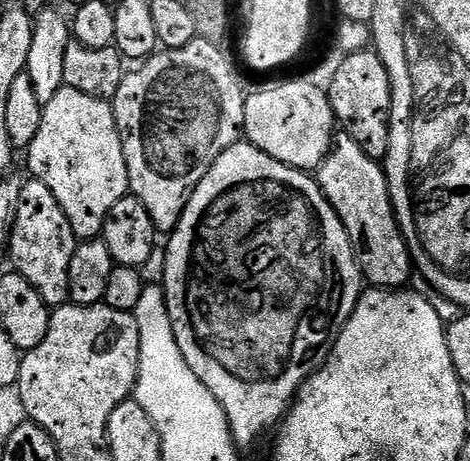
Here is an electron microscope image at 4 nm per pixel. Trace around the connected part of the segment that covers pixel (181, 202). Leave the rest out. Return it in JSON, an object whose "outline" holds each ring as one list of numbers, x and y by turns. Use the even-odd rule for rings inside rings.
{"outline":[[195,38,187,45,182,47,170,47,168,49,158,50,156,53,144,60,134,71,126,70,122,77,118,91,111,98,113,112,115,113,115,121,119,129,119,137,123,141,123,157,127,161,127,173,129,174,129,189,131,195,142,203,150,214,154,229,157,233,172,233,179,225,183,209,187,205,189,195,199,185,199,181,203,181,203,177,211,169,211,165,215,165,217,158,223,154,229,147,234,147,237,143,242,142,243,132,245,129,245,96,246,88,241,88,241,79,233,72,233,63,227,56,221,52,222,48,216,43,207,41,203,38]]}

